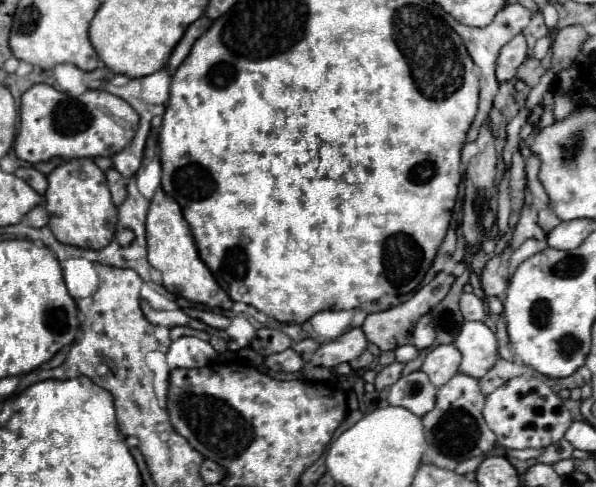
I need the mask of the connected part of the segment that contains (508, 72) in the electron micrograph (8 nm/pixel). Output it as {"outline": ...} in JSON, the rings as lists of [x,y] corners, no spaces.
{"outline":[[[522,34],[512,38],[506,46],[502,46],[498,60],[496,60],[496,80],[498,82],[508,82],[516,76],[518,66],[528,58],[528,48],[526,40]]]}

